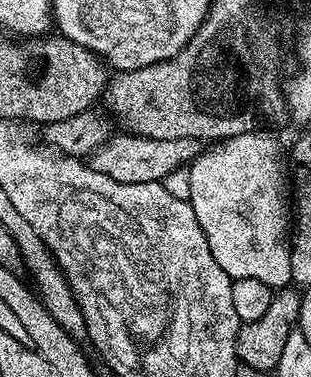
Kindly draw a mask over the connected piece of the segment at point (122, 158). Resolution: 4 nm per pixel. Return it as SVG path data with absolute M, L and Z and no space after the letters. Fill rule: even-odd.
M114 133L104 145L100 145L89 156L88 162L96 173L104 173L104 177L112 177L112 181L120 181L124 185L140 185L165 180L168 173L177 167L186 167L194 162L200 154L200 143L197 139L173 139L172 141L156 141L152 137Z

